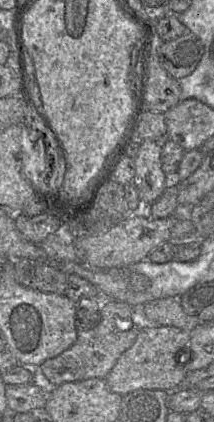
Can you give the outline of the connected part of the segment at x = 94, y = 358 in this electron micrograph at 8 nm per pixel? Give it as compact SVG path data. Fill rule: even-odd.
M102 299L101 321L89 330L78 330L75 343L60 355L44 361L40 371L48 380L48 385L56 387L62 383L83 381L91 378L102 378L108 375L121 354L130 348L141 328L156 328L144 325L144 316L140 315L141 306L131 306L126 302L114 299ZM117 318L131 318L133 326L128 330L117 328Z

